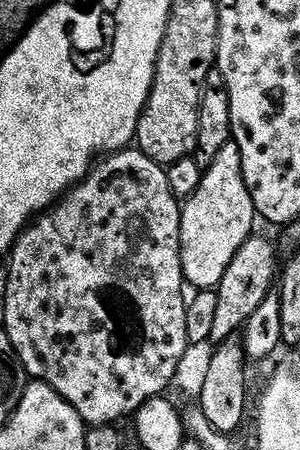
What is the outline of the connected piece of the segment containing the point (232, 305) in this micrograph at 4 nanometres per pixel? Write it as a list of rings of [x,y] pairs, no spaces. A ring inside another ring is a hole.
[[[254,233],[244,242],[242,249],[237,253],[234,261],[231,262],[230,269],[222,277],[218,288],[220,304],[214,322],[213,340],[231,340],[228,338],[236,330],[237,334],[245,326],[248,319],[254,317],[258,307],[266,301],[268,295],[273,294],[278,283],[278,272],[281,267],[282,263],[276,260],[276,247],[266,236]],[[274,285],[275,287],[272,287]]]

